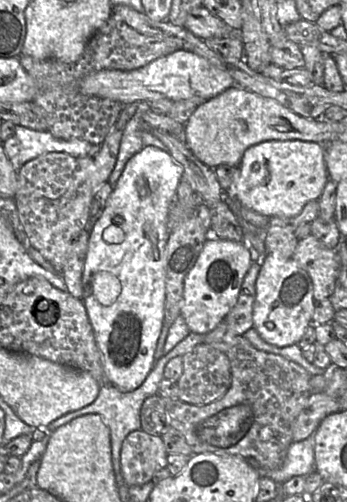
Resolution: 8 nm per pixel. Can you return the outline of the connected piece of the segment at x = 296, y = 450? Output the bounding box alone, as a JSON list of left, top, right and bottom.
[245,436,315,485]

